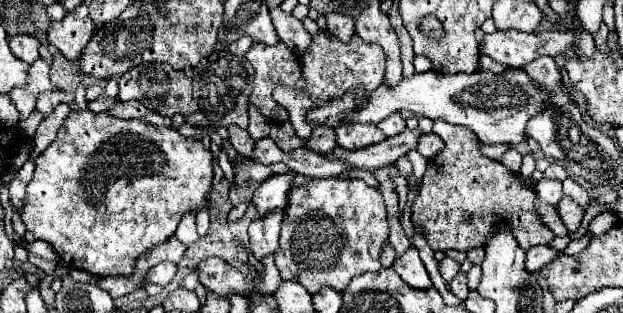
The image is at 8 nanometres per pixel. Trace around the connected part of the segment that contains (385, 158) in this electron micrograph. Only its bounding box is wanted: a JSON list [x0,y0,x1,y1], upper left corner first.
[324,130,422,172]

